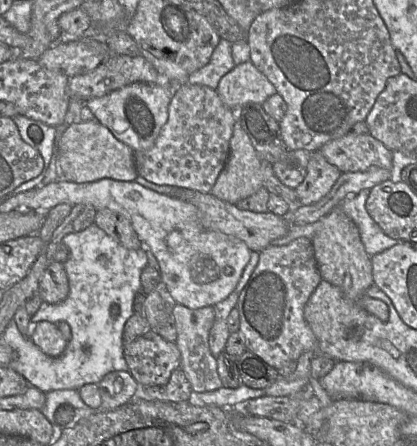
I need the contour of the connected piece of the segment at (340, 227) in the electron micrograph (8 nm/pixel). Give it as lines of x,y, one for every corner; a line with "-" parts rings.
341,207
333,209
319,220
319,227
311,242
322,279
338,287
348,300
359,303
370,314
387,321
387,305
379,299
365,295
366,290
374,285
371,258
364,249
357,226

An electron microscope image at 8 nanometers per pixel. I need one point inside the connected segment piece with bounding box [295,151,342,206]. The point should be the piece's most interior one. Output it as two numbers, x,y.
321,176

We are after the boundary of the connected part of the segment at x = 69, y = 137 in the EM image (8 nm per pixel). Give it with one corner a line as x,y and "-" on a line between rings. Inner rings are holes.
96,119
66,125
60,129
56,144
57,168
60,180
87,183
104,178
118,181
136,181
134,152
119,141

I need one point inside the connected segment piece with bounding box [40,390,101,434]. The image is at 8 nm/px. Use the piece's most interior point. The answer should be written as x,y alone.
54,399

